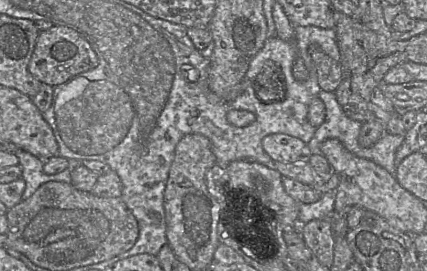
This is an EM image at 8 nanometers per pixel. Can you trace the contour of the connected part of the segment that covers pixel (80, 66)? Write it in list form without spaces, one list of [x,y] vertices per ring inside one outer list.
[[[53,25],[39,32],[28,71],[41,83],[56,87],[83,72],[94,69],[98,65],[98,60],[90,44],[76,30],[67,26]]]

